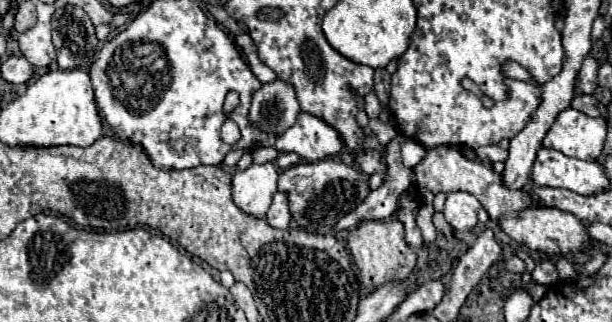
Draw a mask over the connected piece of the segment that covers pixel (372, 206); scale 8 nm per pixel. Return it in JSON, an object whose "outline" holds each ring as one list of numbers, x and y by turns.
{"outline":[[399,133,391,143,387,143,387,181,375,189,365,203,361,203,353,213,345,215,335,229,351,229,353,225,357,225,363,219,391,219,395,209,397,209,397,201,399,197,411,189,411,185,415,183,415,175,413,169,407,169,401,163,401,155,399,155,399,145,405,137]]}

